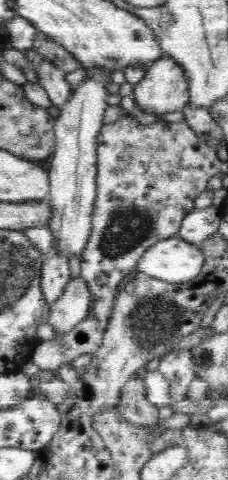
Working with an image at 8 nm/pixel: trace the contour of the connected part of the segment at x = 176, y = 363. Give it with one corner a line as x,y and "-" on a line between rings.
190,349
166,353
157,368
168,382
173,402
185,398
186,387
194,378

